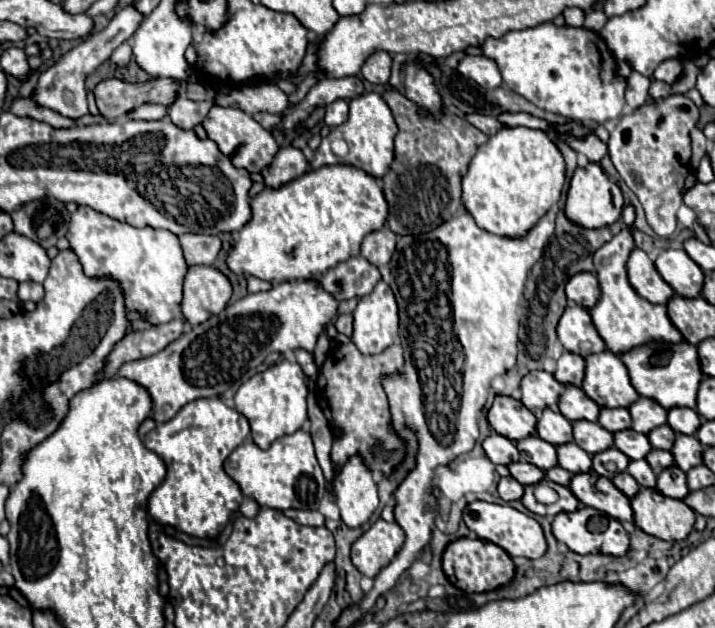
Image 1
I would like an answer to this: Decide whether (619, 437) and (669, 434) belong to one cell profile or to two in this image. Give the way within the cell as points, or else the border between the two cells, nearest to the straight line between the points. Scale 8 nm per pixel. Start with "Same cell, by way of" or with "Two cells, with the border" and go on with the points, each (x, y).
Two cells, with the border (648, 435), (648, 440), (650, 440), (650, 444), (653, 446), (653, 449)

